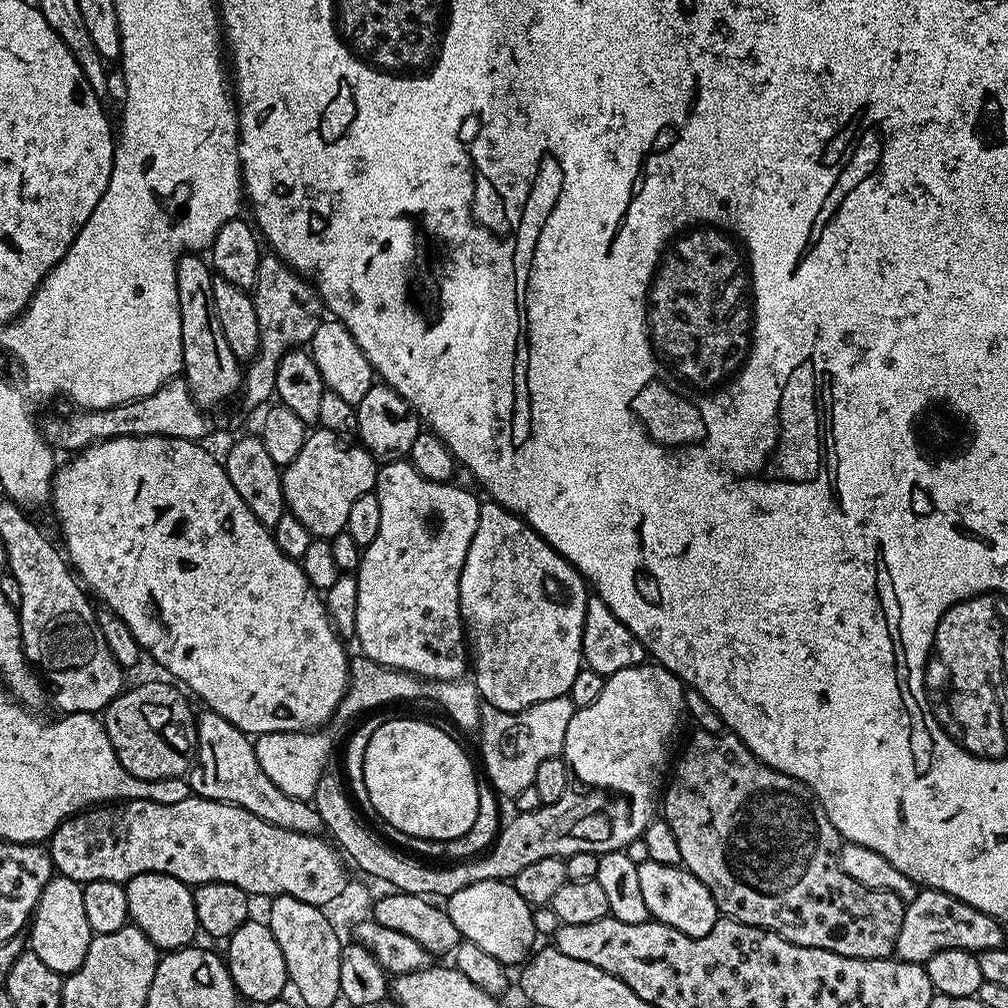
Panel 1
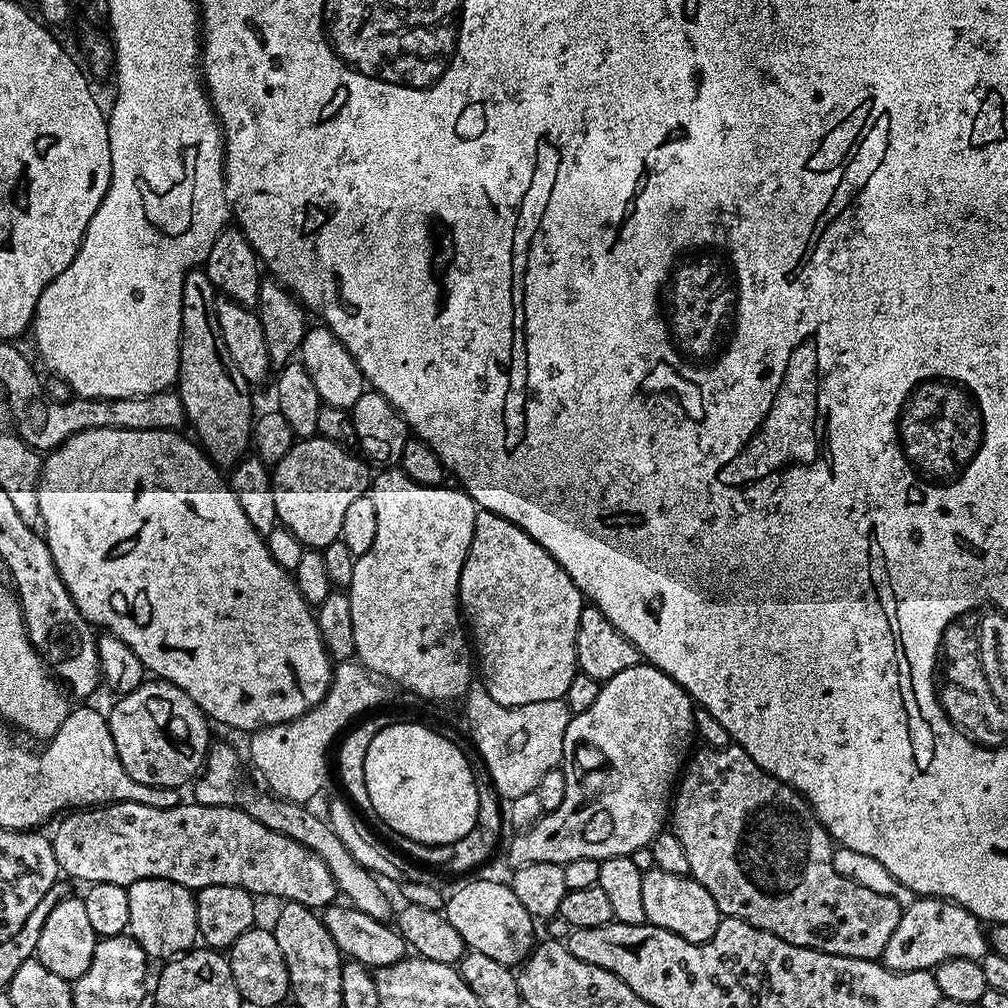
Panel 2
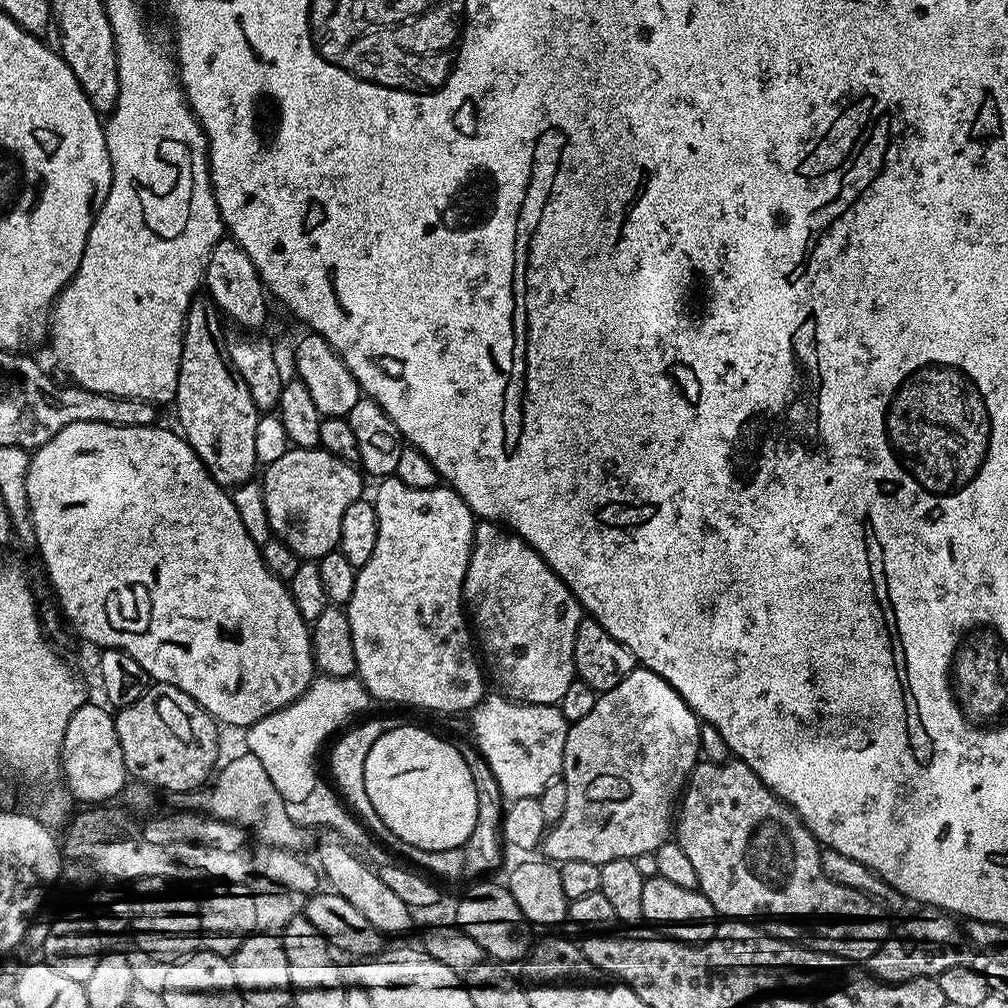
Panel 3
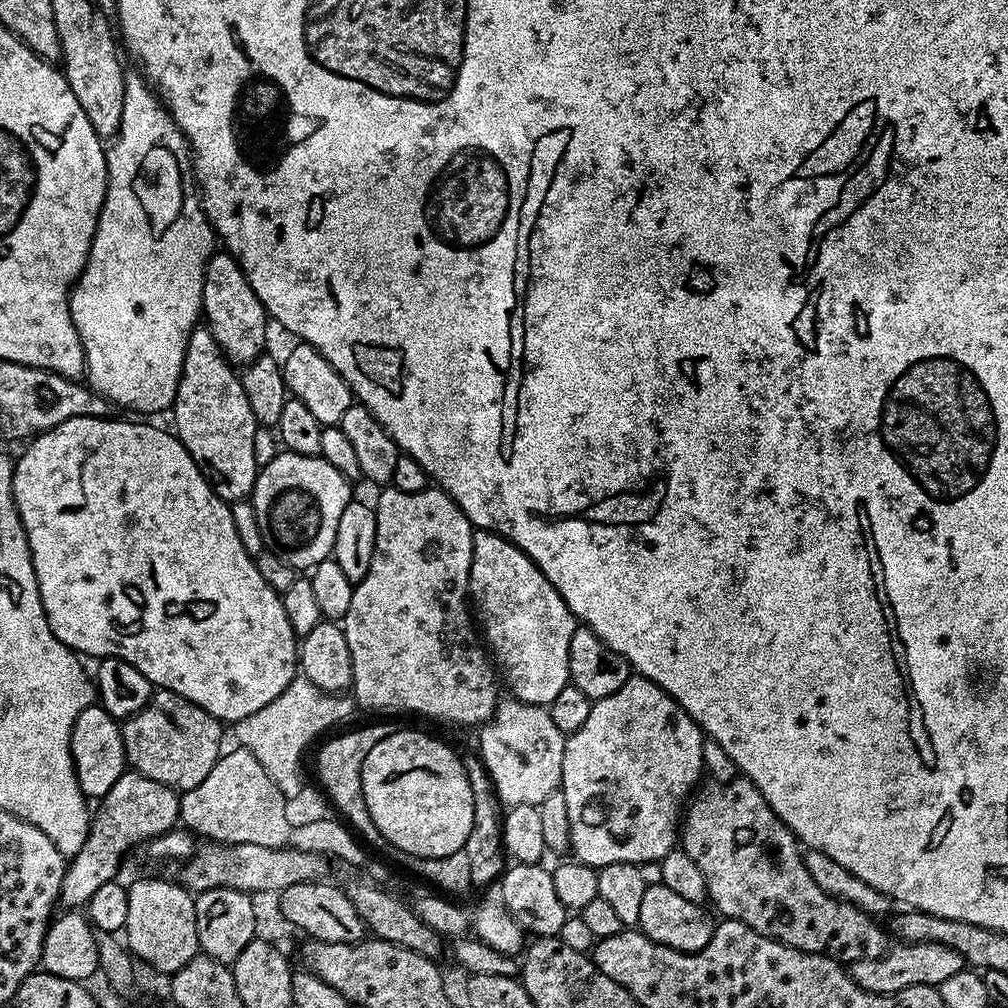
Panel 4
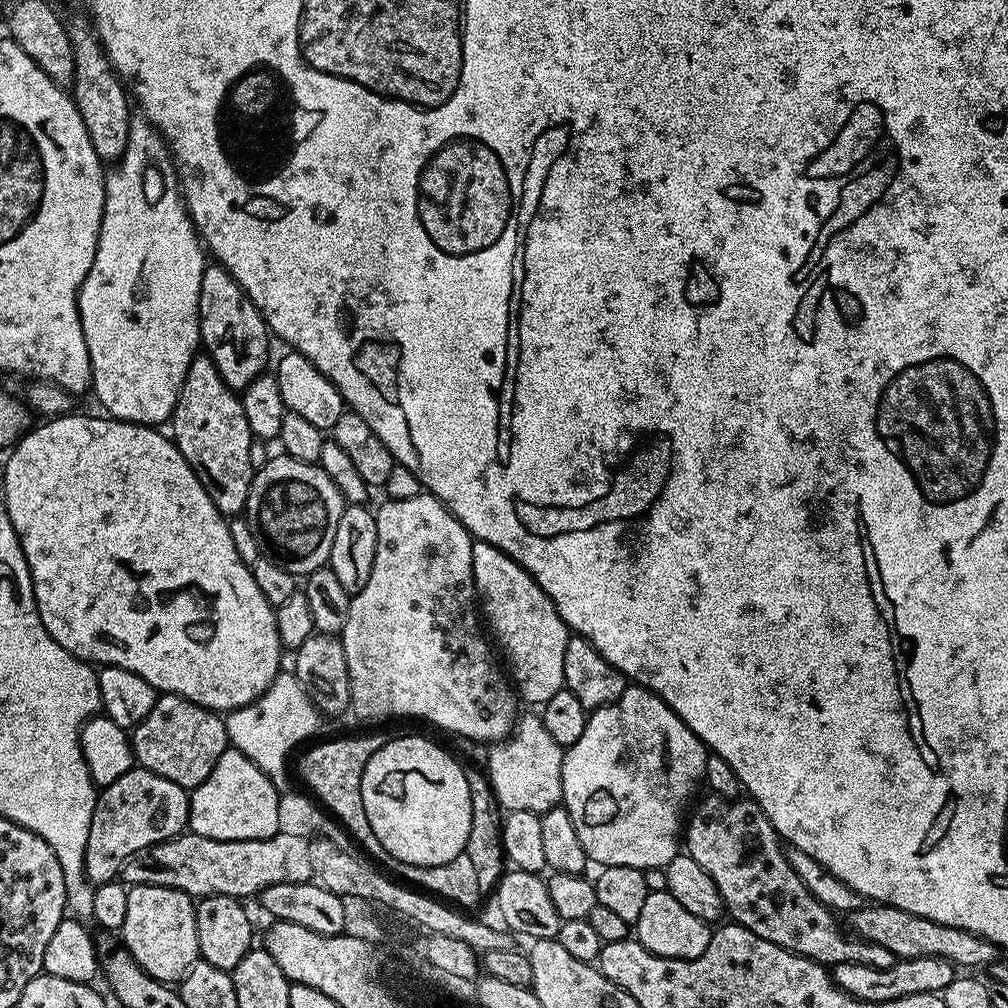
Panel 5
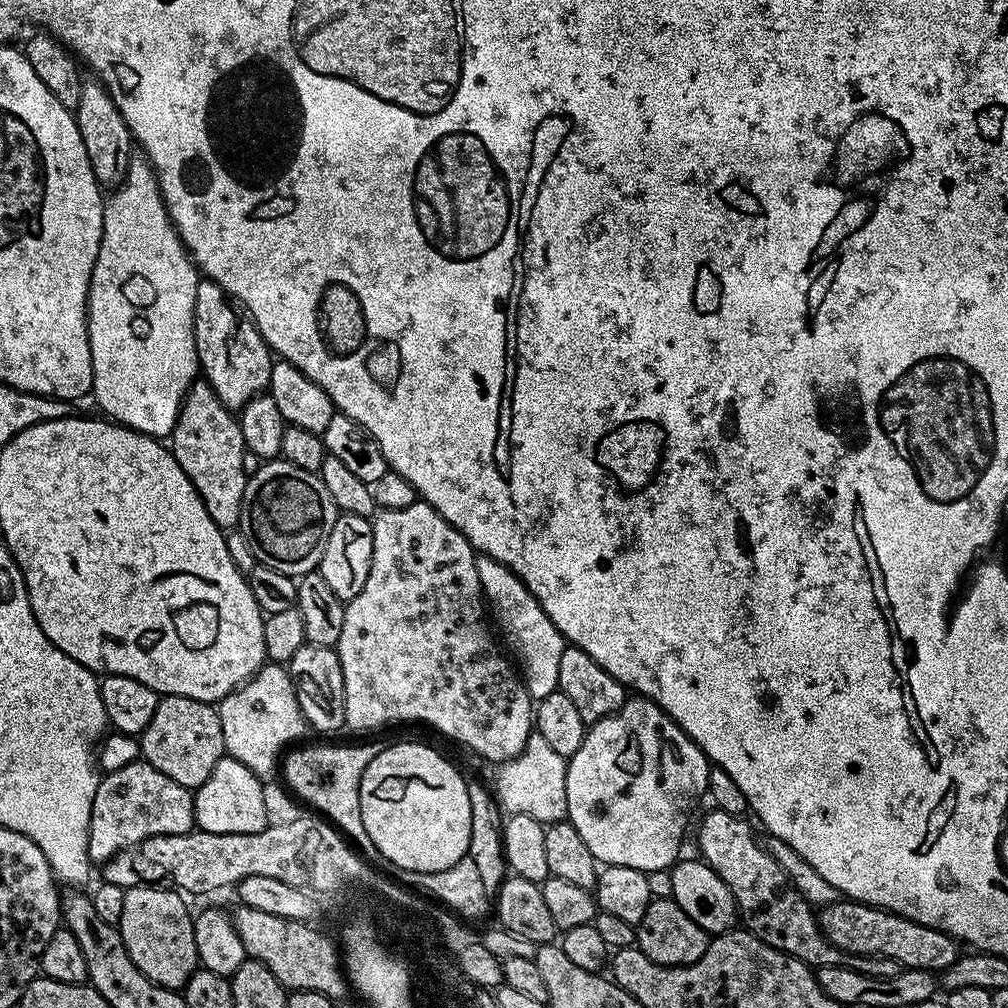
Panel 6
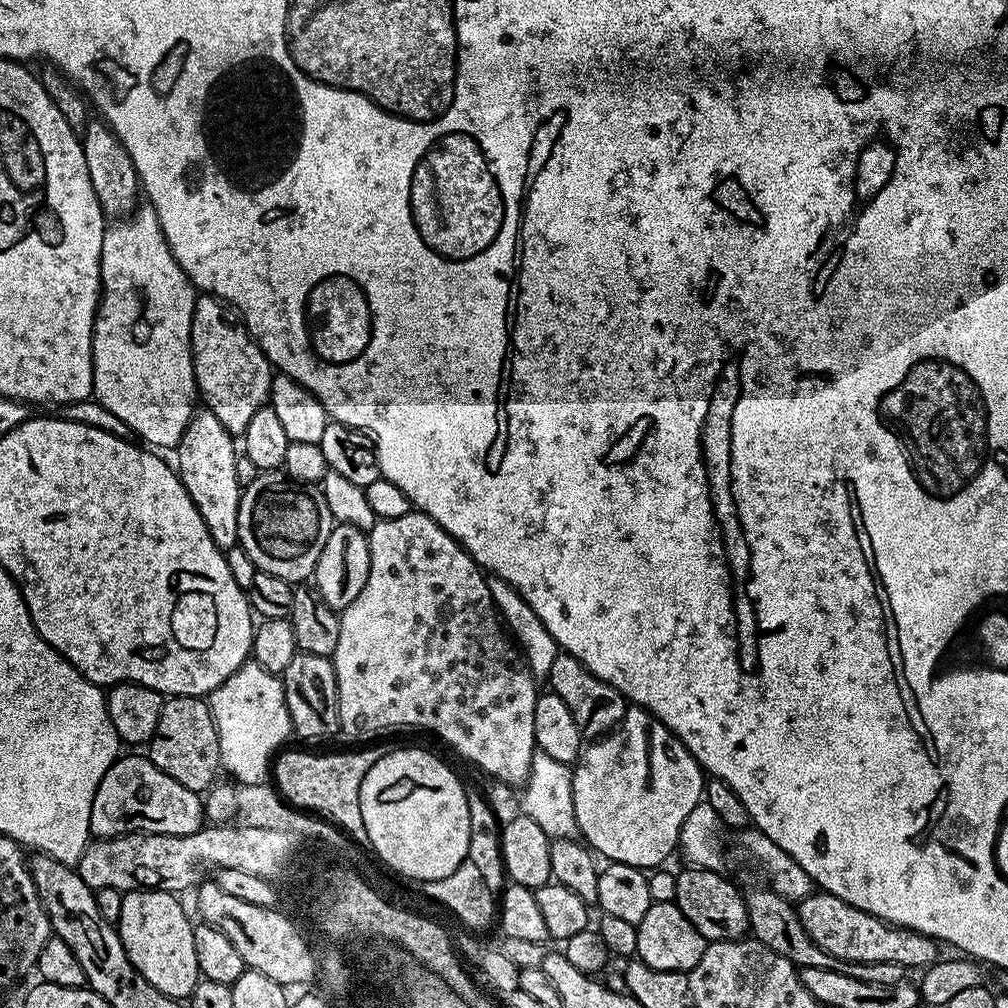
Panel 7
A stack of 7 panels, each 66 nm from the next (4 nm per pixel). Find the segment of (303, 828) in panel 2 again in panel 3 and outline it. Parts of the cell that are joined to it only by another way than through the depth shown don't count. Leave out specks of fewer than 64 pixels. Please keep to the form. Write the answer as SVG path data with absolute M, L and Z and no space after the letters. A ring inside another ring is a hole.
M328 840L319 845L318 853L320 852L320 864L318 863L319 871L328 879L327 887L333 892L337 892L342 898L346 898L346 902L350 902L350 906L355 906L362 915L370 922L370 926L374 926L385 937L400 936L403 932L408 932L412 928L413 909L404 905L402 900L398 898L382 882L379 871L367 868L351 847L345 843Z

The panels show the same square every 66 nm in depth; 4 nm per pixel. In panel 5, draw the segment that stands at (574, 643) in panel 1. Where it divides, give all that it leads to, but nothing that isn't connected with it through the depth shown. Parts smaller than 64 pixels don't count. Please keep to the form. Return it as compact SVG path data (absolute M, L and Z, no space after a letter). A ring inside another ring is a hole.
M475 541L472 545L472 569L479 611L490 632L492 627L491 635L494 640L496 635L498 648L500 643L508 659L507 671L519 699L523 703L525 700L528 704L543 706L564 687L562 662L566 658L566 642L570 635L568 624L558 614L546 590L542 590L530 573L501 548Z

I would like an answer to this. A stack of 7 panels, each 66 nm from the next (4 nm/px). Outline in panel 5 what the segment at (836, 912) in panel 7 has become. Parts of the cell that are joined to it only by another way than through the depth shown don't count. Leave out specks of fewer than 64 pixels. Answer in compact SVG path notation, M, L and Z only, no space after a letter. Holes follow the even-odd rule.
M873 903L856 912L847 913L846 924L851 935L874 942L878 946L886 946L886 950L890 950L890 954L894 954L897 960L937 956L949 960L960 970L986 970L1002 956L1001 949L994 942L970 930L958 930L958 926L942 926L942 922L930 922L930 918L891 908L888 904Z

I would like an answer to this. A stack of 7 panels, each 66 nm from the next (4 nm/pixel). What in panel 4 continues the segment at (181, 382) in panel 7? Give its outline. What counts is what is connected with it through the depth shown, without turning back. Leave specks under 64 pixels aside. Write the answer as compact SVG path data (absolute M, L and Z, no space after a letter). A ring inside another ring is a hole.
M125 75L126 98L122 102L122 122L120 130L116 133L107 149L108 157L108 189L104 205L98 218L96 233L90 246L88 261L83 274L76 281L71 297L68 301L68 309L72 315L74 326L80 335L80 341L84 347L84 359L86 361L86 380L91 387L101 394L110 394L113 401L120 400L124 408L164 408L171 409L176 400L178 382L182 374L182 362L186 354L186 342L193 328L197 327L202 316L204 303L202 302L202 286L204 285L204 271L208 265L208 259L217 251L218 237L212 231L212 223L208 221L204 213L204 205L200 199L196 177L192 170L192 153L188 146L188 140L181 132L180 127L172 120L167 107L162 103L159 95L150 87L143 75Z

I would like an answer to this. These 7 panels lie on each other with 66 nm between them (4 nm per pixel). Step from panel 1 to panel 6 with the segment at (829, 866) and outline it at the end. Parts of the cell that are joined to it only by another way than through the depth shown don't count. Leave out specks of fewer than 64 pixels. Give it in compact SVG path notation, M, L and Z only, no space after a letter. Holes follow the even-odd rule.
M711 810L704 816L704 821L700 824L700 852L705 864L711 866L726 882L730 894L734 894L736 899L736 910L743 927L752 932L762 942L766 942L771 948L777 948L779 952L790 954L798 958L803 964L811 966L813 969L825 968L826 966L846 966L846 970L858 970L858 974L866 974L870 978L894 978L902 969L894 958L885 956L859 956L838 950L820 933L820 922L813 905L807 904L802 898L802 894L796 892L796 888L786 878L782 866L764 848L763 843L756 840L757 829L747 824L747 819L731 816L719 810Z

